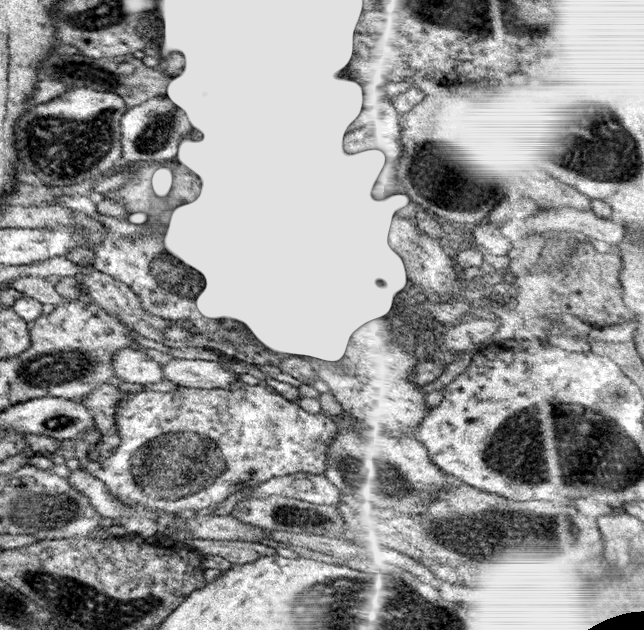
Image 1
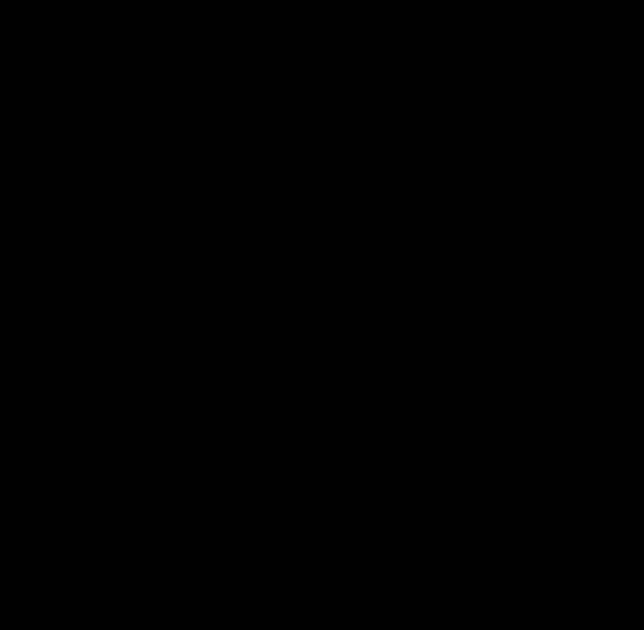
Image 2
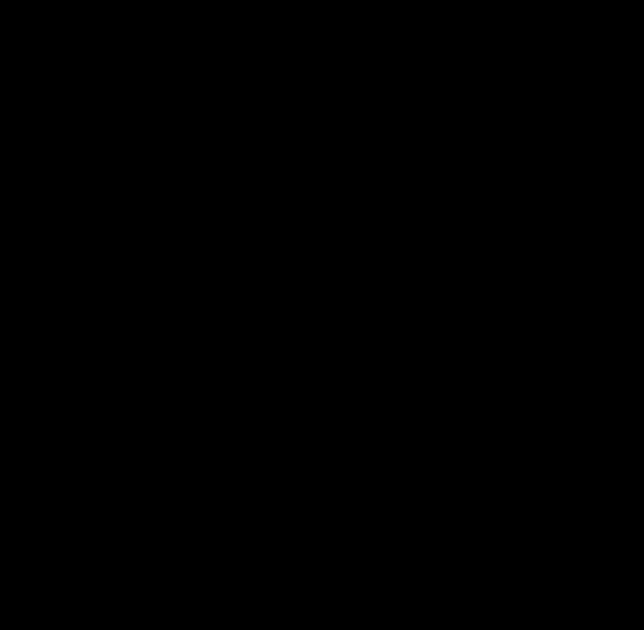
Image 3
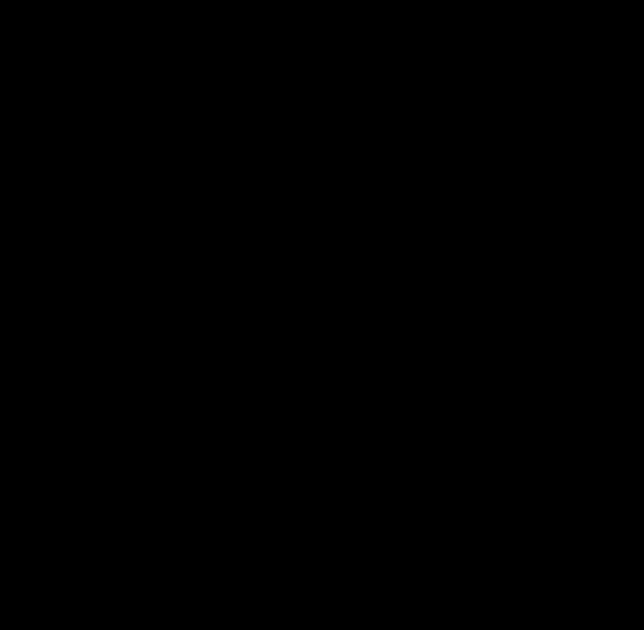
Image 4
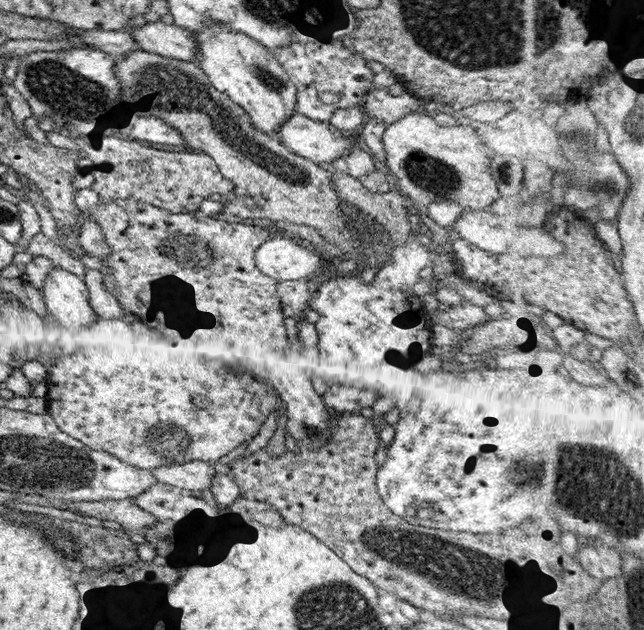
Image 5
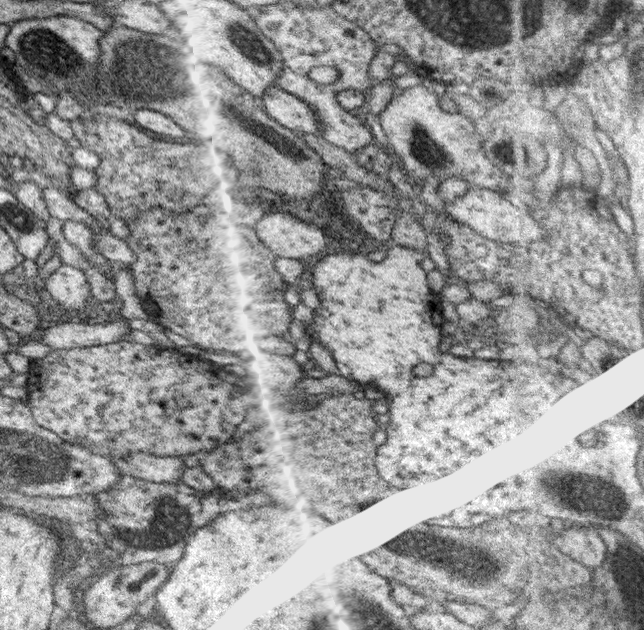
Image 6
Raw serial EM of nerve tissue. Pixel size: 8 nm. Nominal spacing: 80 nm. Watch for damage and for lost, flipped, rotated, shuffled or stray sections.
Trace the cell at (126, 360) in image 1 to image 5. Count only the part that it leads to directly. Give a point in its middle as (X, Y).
(65, 296)

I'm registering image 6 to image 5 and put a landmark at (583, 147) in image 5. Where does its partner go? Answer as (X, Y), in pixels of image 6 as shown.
(580, 132)

